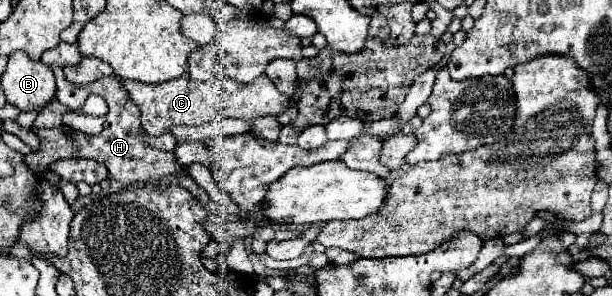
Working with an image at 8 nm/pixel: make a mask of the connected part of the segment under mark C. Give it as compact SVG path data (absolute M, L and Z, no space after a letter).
M259 75L251 83L239 83L231 77L211 81L193 81L191 77L179 77L159 85L133 83L131 79L127 79L123 81L123 87L127 89L131 101L141 109L141 125L149 135L161 135L171 125L203 125L221 117L253 119L259 115L279 115L291 107L291 99L285 99L267 75Z

